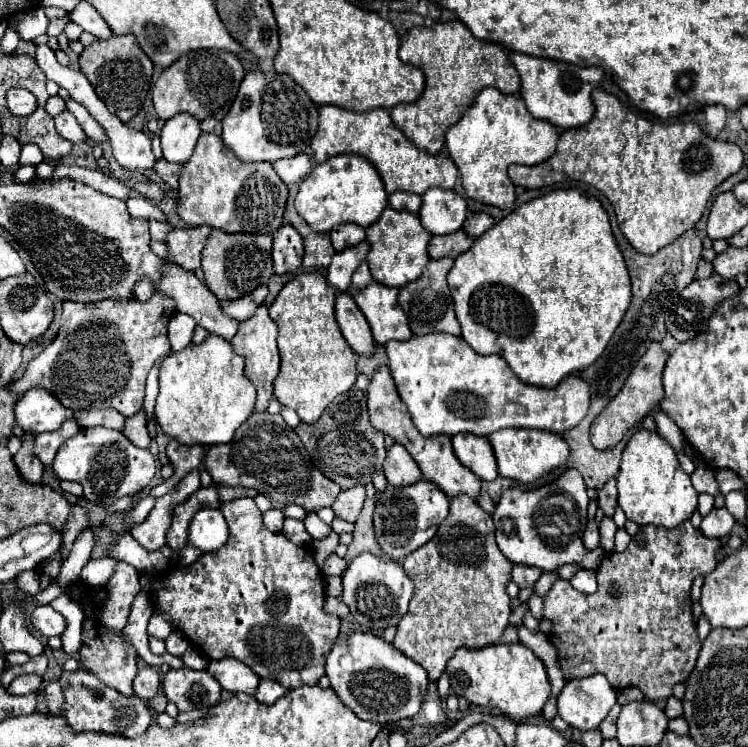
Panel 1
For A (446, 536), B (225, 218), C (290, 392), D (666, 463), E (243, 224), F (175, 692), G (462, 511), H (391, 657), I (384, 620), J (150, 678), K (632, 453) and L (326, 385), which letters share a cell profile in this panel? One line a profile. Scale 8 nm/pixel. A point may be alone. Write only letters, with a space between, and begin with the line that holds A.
A G
B E
C L
D K
F
H
I
J

